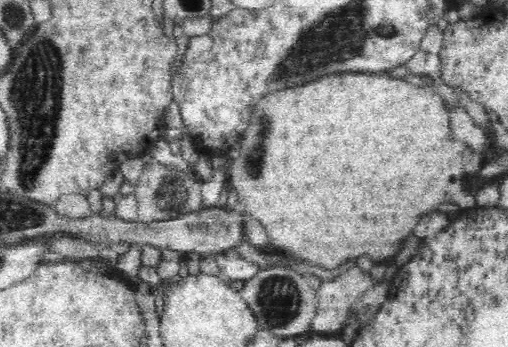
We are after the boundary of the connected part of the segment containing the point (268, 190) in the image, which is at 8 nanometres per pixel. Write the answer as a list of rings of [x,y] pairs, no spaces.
[[[387,71],[380,74],[334,73],[304,86],[274,90],[261,98],[254,107],[248,128],[243,132],[239,157],[230,160],[225,174],[228,188],[234,190],[238,196],[241,212],[254,217],[262,225],[262,230],[266,233],[266,244],[278,248],[284,257],[294,260],[302,258],[298,261],[334,270],[340,264],[356,260],[364,254],[368,254],[376,264],[394,256],[400,250],[402,240],[410,236],[424,212],[440,204],[456,204],[456,198],[460,194],[468,193],[464,179],[466,172],[463,168],[466,150],[467,146],[464,143],[450,140],[450,125],[447,122],[446,111],[442,107],[442,97],[432,92],[430,87],[420,87],[404,79],[390,77]]]

